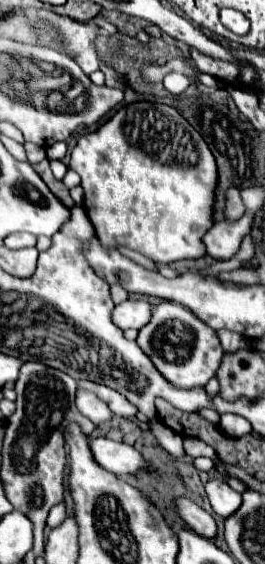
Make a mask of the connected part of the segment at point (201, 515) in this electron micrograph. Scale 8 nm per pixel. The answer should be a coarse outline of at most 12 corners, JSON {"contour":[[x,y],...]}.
{"contour":[[177,498],[177,512],[209,540],[217,538],[215,518],[189,498]]}

